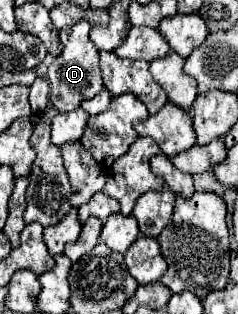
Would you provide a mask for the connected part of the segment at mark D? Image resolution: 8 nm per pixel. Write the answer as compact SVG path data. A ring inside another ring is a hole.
M81 19L73 27L59 31L61 43L63 43L63 53L53 59L53 63L49 65L49 73L47 73L49 75L47 81L53 89L51 101L59 113L77 109L83 99L91 99L103 87L103 79L101 79L101 71L99 71L99 51L89 39L89 29L91 29L89 21Z

